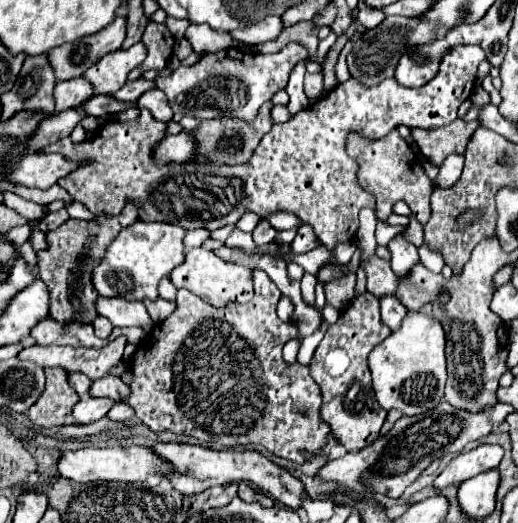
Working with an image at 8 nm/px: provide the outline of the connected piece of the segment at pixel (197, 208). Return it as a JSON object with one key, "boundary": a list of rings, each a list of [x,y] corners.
{"boundary":[[[459,44],[457,48],[449,48],[445,52],[439,72],[431,82],[417,90],[409,90],[401,84],[397,84],[395,78],[383,80],[379,86],[363,88],[355,78],[335,86],[331,92],[327,92],[321,100],[307,106],[305,110],[297,112],[291,120],[283,124],[275,124],[257,146],[253,158],[243,166],[203,166],[203,164],[169,164],[169,166],[157,166],[151,160],[151,148],[165,136],[165,122],[153,120],[149,110],[141,110],[141,118],[137,122],[121,122],[111,120],[103,124],[89,140],[75,144],[71,138],[61,138],[59,142],[39,150],[37,154],[51,154],[57,152],[65,156],[67,160],[79,162],[79,168],[73,170],[69,176],[61,178],[59,184],[73,196],[73,200],[85,204],[93,214],[119,214],[125,200],[133,200],[139,204],[145,212],[145,220],[157,220],[157,222],[169,222],[183,228],[207,228],[215,230],[225,224],[235,224],[243,212],[255,212],[259,218],[267,218],[273,212],[293,212],[299,216],[305,224],[309,224],[319,242],[327,246],[329,250],[335,250],[339,242],[349,242],[357,228],[359,228],[359,210],[371,208],[375,210],[375,196],[371,192],[365,192],[365,188],[359,186],[357,180],[357,162],[347,154],[345,142],[351,132],[361,134],[367,140],[379,140],[387,136],[395,126],[405,124],[409,128],[441,128],[457,120],[457,108],[465,98],[471,96],[475,78],[477,78],[477,66],[485,58],[485,52],[477,46]]]}

